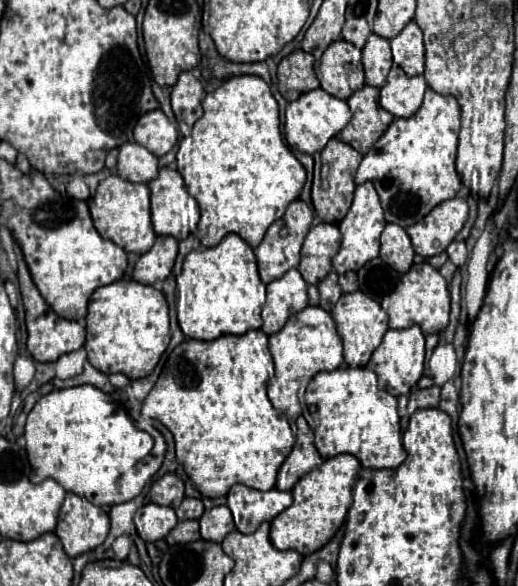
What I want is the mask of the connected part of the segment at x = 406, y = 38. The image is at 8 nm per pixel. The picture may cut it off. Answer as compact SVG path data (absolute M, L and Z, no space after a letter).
M411 21L397 37L391 39L393 61L407 73L407 75L421 75L425 67L423 57L423 33L415 21Z

